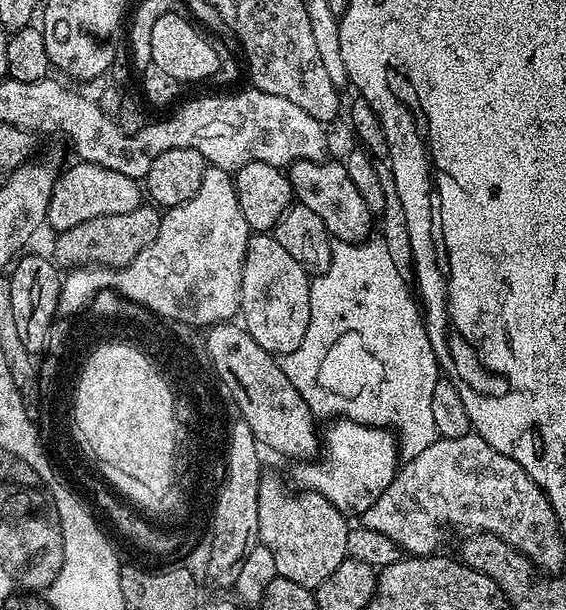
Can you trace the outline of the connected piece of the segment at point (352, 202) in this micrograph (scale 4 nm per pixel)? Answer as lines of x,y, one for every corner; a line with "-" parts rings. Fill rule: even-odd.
342,161
331,162
294,162
289,167
289,177
294,197
298,205
311,209
316,216
321,216
325,228
332,239
341,242
361,242
372,237
371,218
373,211
369,204
357,192
357,184
349,180
346,165

